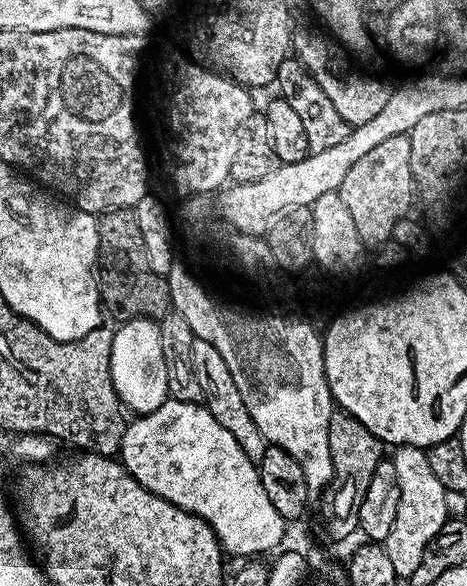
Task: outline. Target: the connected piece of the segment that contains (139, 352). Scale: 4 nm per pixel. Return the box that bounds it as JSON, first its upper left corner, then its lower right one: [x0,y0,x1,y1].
[110,319,170,416]

